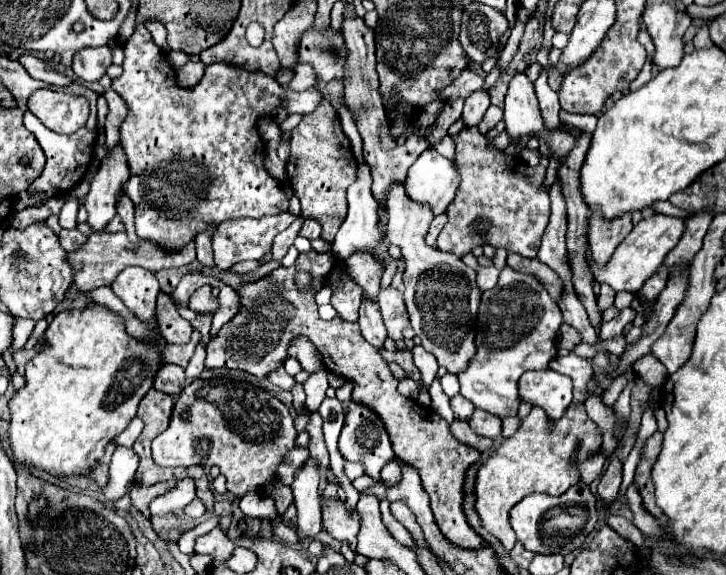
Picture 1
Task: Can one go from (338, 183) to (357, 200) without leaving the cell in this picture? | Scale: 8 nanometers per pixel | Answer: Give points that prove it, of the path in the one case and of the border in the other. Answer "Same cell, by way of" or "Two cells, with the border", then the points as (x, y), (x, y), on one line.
Two cells, with the border (331, 244), (336, 238), (339, 226), (343, 223), (343, 218), (346, 218), (347, 215), (347, 190), (357, 177), (358, 161)

